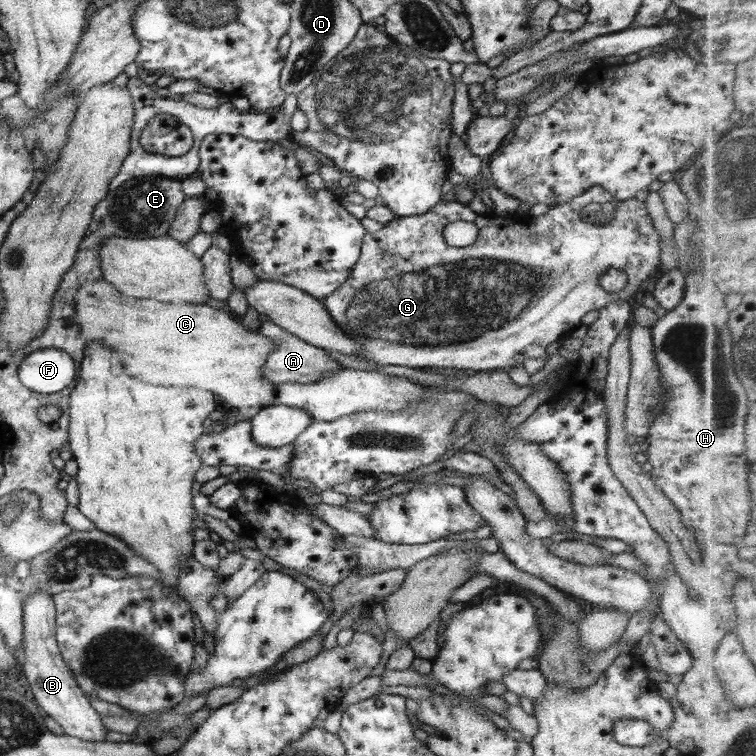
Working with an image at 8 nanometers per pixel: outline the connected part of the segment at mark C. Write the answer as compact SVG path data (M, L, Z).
M106 280L82 282L74 298L74 310L78 318L78 328L82 332L84 344L102 342L118 352L126 374L142 382L154 382L158 386L196 386L234 408L262 408L274 404L278 395L278 385L262 378L262 369L266 365L268 353L276 349L276 344L266 338L259 330L248 330L239 316L222 311L213 303L202 304L164 304L158 300L128 298Z

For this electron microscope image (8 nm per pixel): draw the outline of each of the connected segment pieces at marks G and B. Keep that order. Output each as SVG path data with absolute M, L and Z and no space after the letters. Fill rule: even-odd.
M592 186L584 192L570 198L568 202L550 206L549 210L540 216L520 215L514 213L510 216L498 216L493 212L491 214L480 215L458 201L440 201L436 206L432 207L430 212L420 214L418 216L395 216L390 222L387 222L384 227L374 233L366 233L363 236L362 250L360 258L350 271L350 276L340 288L322 299L323 305L330 314L332 320L350 334L350 338L356 338L360 342L359 354L356 358L368 360L372 364L384 366L384 364L392 364L392 366L411 366L412 368L422 369L423 367L431 366L436 368L457 368L460 371L473 373L477 371L496 371L509 370L512 367L522 367L524 359L537 358L541 356L551 355L546 352L548 344L560 342L563 337L578 326L580 326L581 318L588 314L590 310L598 309L608 305L608 303L617 300L629 300L638 290L641 282L651 277L652 272L659 268L660 265L660 234L654 228L652 217L650 217L645 202L638 199L616 200L608 190ZM616 201L616 212L614 218L604 224L592 224L584 222L581 218L581 210L584 206L592 204L592 202L600 203L606 206L609 202ZM464 221L473 222L478 226L478 240L470 246L457 249L455 246L450 246L443 236L444 227L451 222ZM608 269L618 269L626 274L628 283L619 292L606 292L600 286L600 275L606 273Z
M34 592L23 604L24 664L23 671L31 688L31 697L64 729L64 734L88 742L106 742L107 728L101 714L90 705L88 695L78 686L76 677L62 658L56 641L56 613L52 595Z

